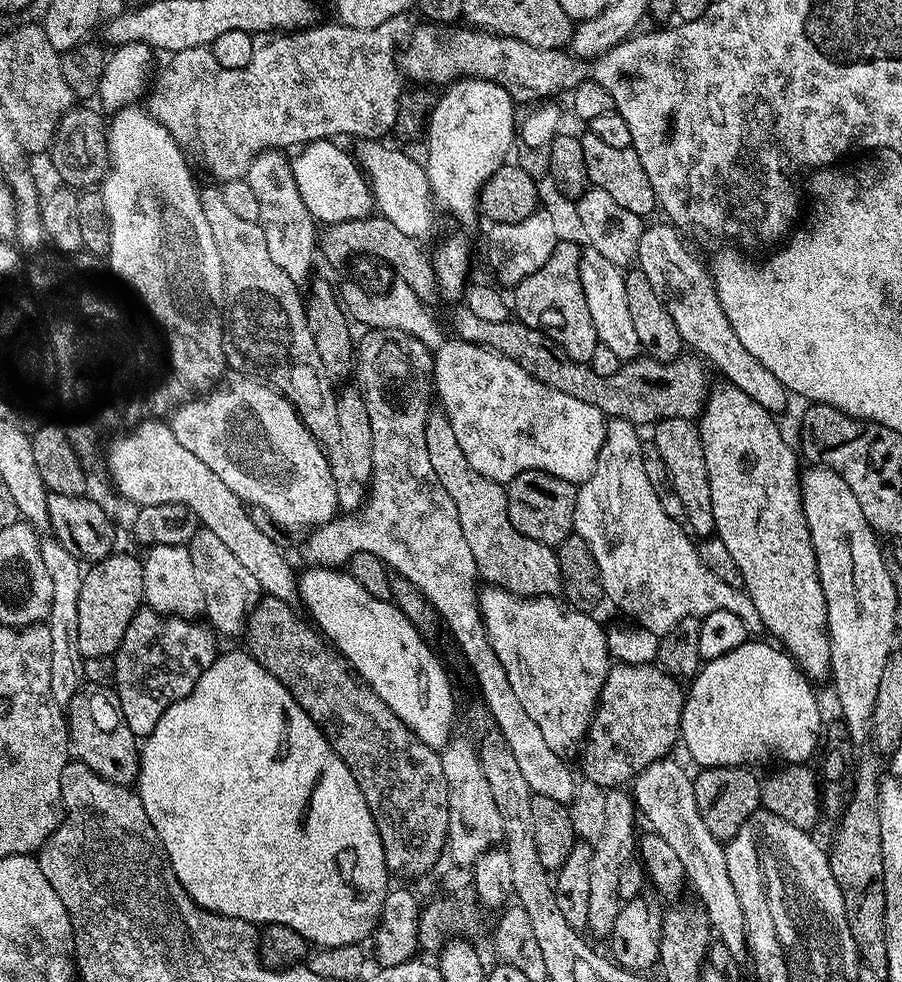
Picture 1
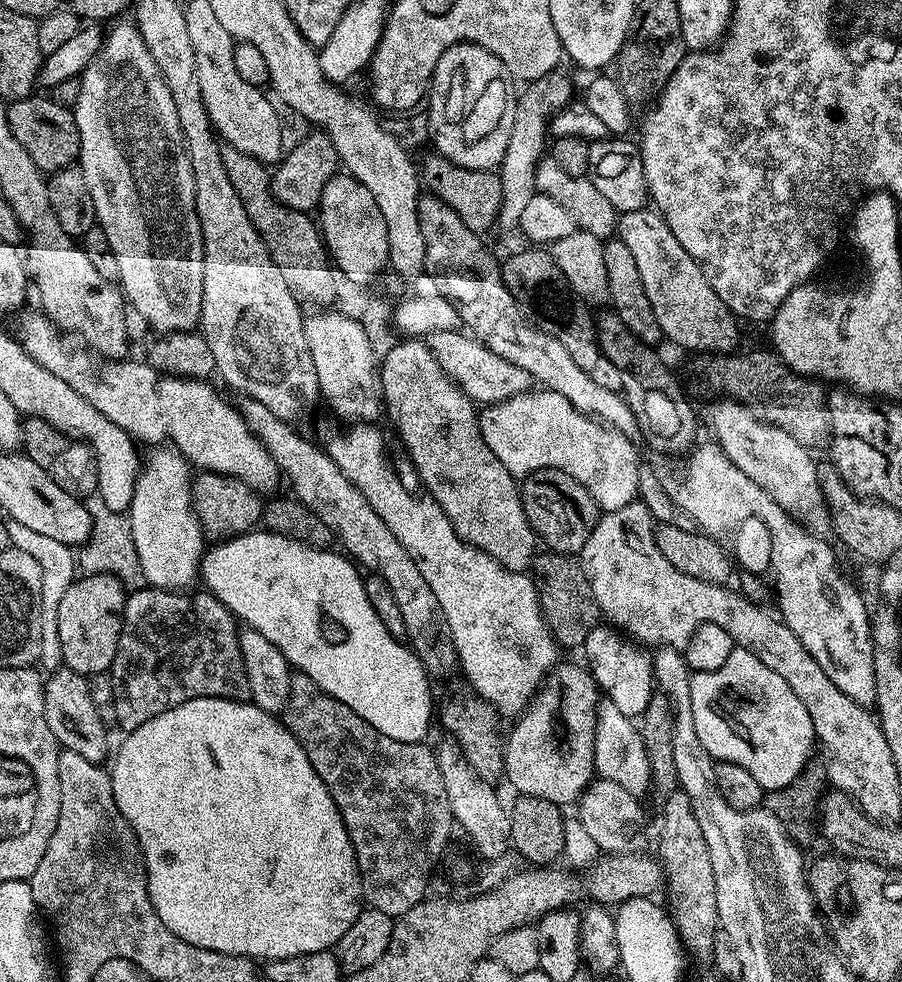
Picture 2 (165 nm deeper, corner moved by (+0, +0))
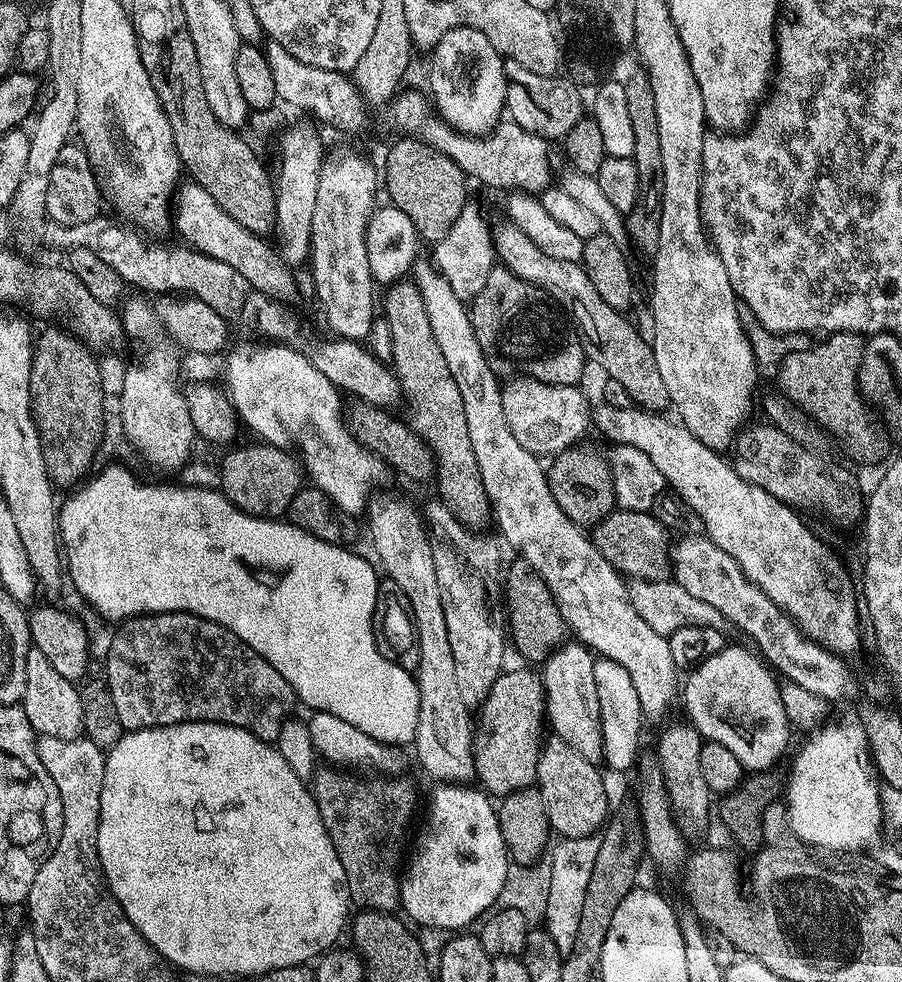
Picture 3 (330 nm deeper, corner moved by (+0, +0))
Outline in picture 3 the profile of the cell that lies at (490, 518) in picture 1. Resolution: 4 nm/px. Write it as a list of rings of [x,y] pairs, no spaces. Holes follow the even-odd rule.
[[[408,278],[391,285],[385,292],[388,293],[382,296],[382,318],[390,326],[392,335],[390,364],[406,404],[408,400],[407,419],[436,457],[434,480],[440,483],[439,499],[461,524],[472,530],[483,529],[480,527],[492,516],[492,505],[480,481],[474,446],[466,430],[462,394],[458,394],[458,382],[454,382],[454,374],[450,374],[450,366],[446,366],[446,358],[442,358],[442,350],[438,342],[434,342],[426,302],[422,302],[418,286]]]

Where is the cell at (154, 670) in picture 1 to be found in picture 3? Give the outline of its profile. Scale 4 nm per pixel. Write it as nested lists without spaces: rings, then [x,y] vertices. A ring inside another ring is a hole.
[[[189,612],[145,614],[127,621],[121,628],[124,629],[113,638],[112,645],[108,648],[108,676],[106,675],[106,683],[110,694],[113,696],[118,720],[124,730],[159,728],[161,724],[209,720],[215,724],[233,724],[239,728],[247,728],[249,732],[253,732],[258,738],[269,742],[279,741],[280,731],[284,723],[293,715],[292,707],[297,707],[296,691],[292,689],[290,682],[286,682],[286,678],[282,678],[282,674],[278,674],[278,670],[274,670],[274,666],[270,666],[270,662],[266,662],[266,658],[262,658],[253,648],[246,646],[246,642],[242,642],[242,638],[238,638],[230,630],[210,622],[204,616],[195,616]]]

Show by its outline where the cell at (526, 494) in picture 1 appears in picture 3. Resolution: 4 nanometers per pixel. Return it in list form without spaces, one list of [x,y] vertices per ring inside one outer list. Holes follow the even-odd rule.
[[[584,446],[568,448],[551,461],[552,468],[550,464],[547,469],[548,485],[550,486],[550,494],[554,498],[554,502],[558,502],[558,506],[566,514],[566,518],[570,518],[574,523],[581,526],[595,526],[607,518],[616,508],[614,478],[612,477],[612,468],[608,465],[607,455],[603,451],[600,453],[595,452],[592,448],[580,447]]]

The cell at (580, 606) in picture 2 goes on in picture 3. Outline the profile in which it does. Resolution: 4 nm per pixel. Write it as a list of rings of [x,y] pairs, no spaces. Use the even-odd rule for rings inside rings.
[[[516,558],[516,561],[508,568],[508,620],[512,623],[512,632],[510,628],[510,644],[517,648],[525,656],[527,663],[532,666],[543,665],[544,661],[565,643],[570,629],[568,624],[562,618],[562,614],[556,605],[556,599],[550,594],[546,582],[534,571],[531,566],[523,560]]]

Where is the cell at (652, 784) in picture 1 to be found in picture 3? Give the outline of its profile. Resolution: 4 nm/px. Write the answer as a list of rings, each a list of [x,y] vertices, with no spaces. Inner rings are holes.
[[[565,642],[544,661],[544,706],[547,719],[552,720],[555,739],[566,742],[582,758],[593,762],[604,759],[602,718],[599,716],[597,687],[594,682],[593,653],[579,642]]]

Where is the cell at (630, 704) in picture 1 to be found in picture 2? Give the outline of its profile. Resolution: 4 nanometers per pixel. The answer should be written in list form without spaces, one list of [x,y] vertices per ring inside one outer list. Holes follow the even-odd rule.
[[[557,663],[539,692],[528,702],[528,707],[515,717],[512,733],[506,736],[503,779],[509,780],[520,796],[546,798],[561,806],[575,805],[588,790],[596,776],[594,764],[594,730],[596,729],[596,705],[598,687],[596,680],[583,663]]]

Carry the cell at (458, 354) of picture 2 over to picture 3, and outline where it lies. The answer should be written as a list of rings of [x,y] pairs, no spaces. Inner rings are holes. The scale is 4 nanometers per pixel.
[[[512,378],[509,380],[512,381],[510,381],[508,385],[505,383],[502,388],[504,393],[504,413],[506,414],[506,426],[510,426],[510,431],[513,432],[514,438],[518,438],[518,442],[522,442],[522,446],[526,446],[526,450],[533,452],[538,458],[545,458],[544,456],[548,456],[547,458],[555,458],[568,448],[573,447],[573,445],[575,445],[577,442],[583,441],[580,439],[583,438],[584,431],[586,431],[587,428],[590,428],[590,404],[588,408],[588,400],[582,393],[579,392],[581,390],[579,387],[571,384],[543,384],[537,380],[530,380],[527,378]]]

